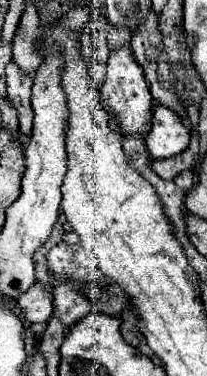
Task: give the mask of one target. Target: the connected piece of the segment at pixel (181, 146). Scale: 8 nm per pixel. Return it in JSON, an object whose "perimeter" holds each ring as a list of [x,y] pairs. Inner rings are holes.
{"perimeter":[[[154,106],[152,130],[146,136],[146,146],[152,158],[170,158],[184,152],[190,144],[190,132],[180,116],[164,106]]]}

